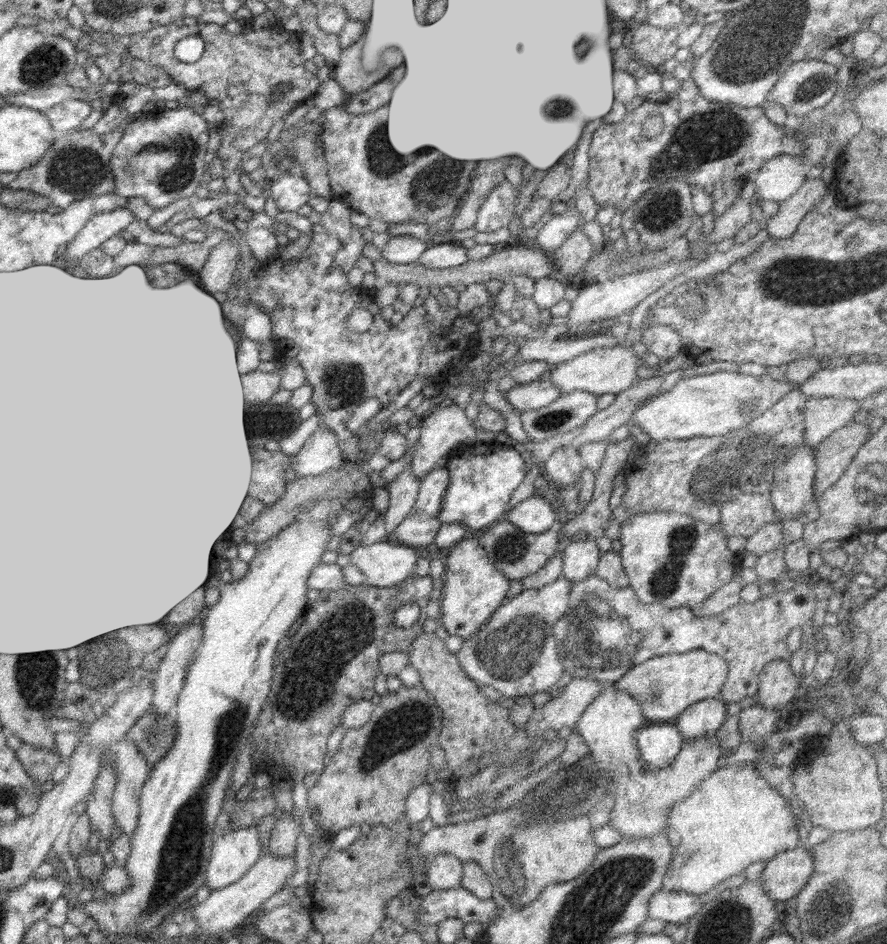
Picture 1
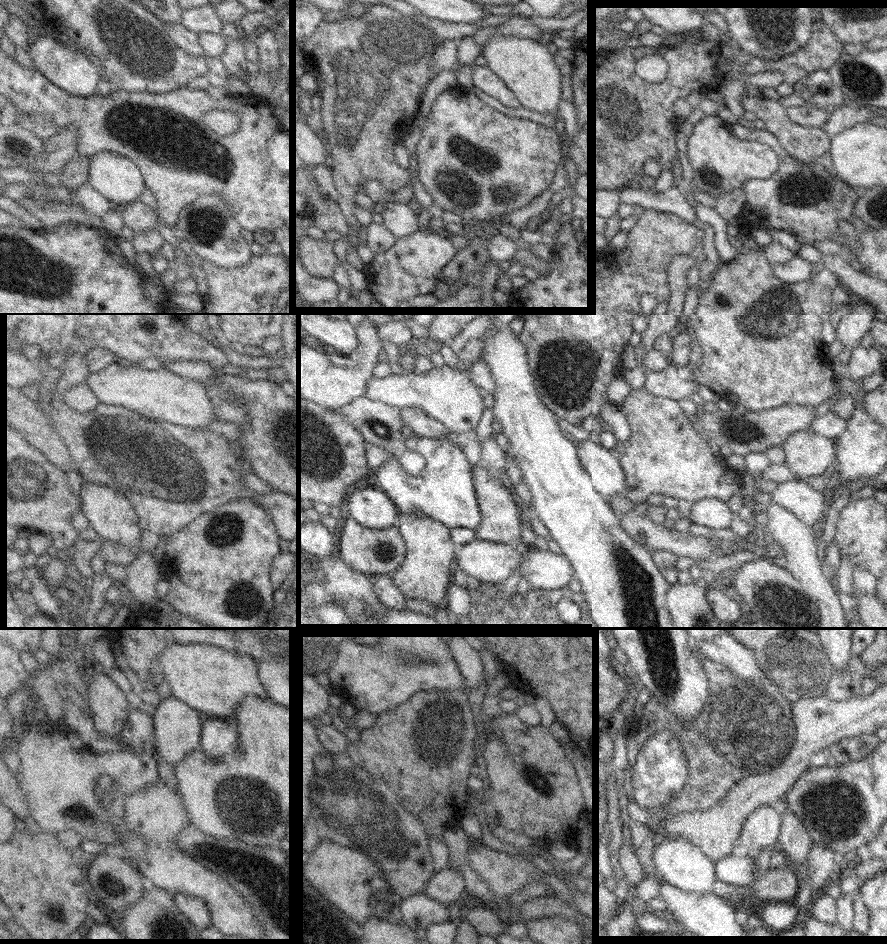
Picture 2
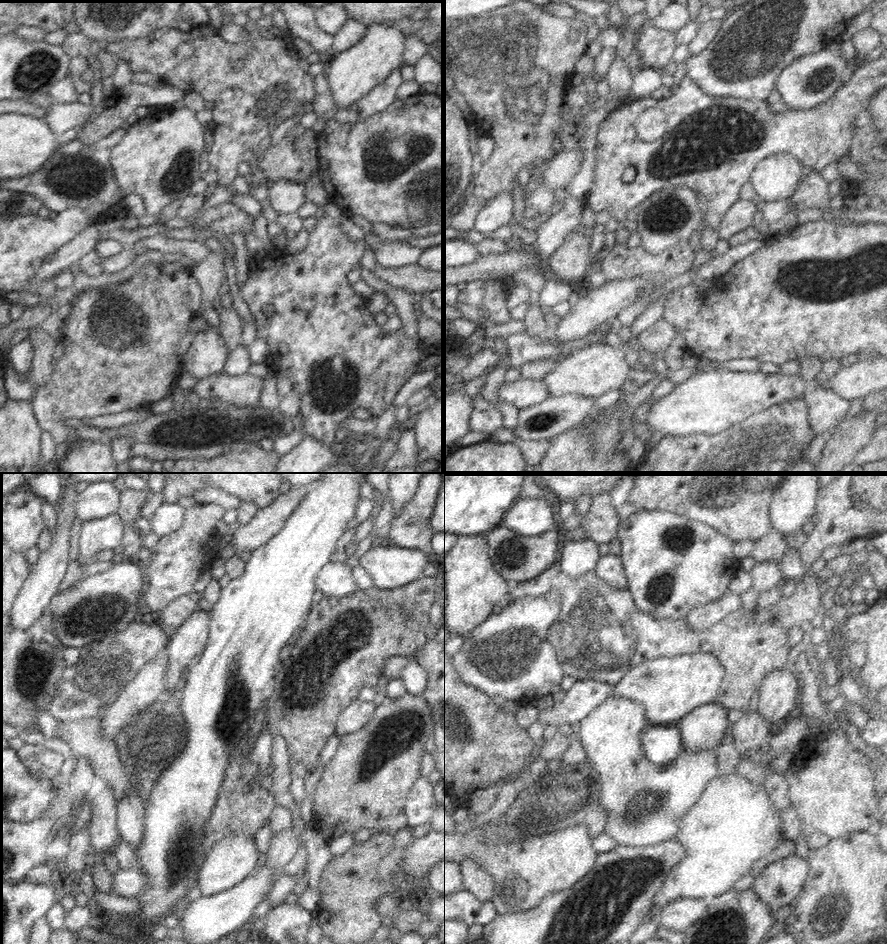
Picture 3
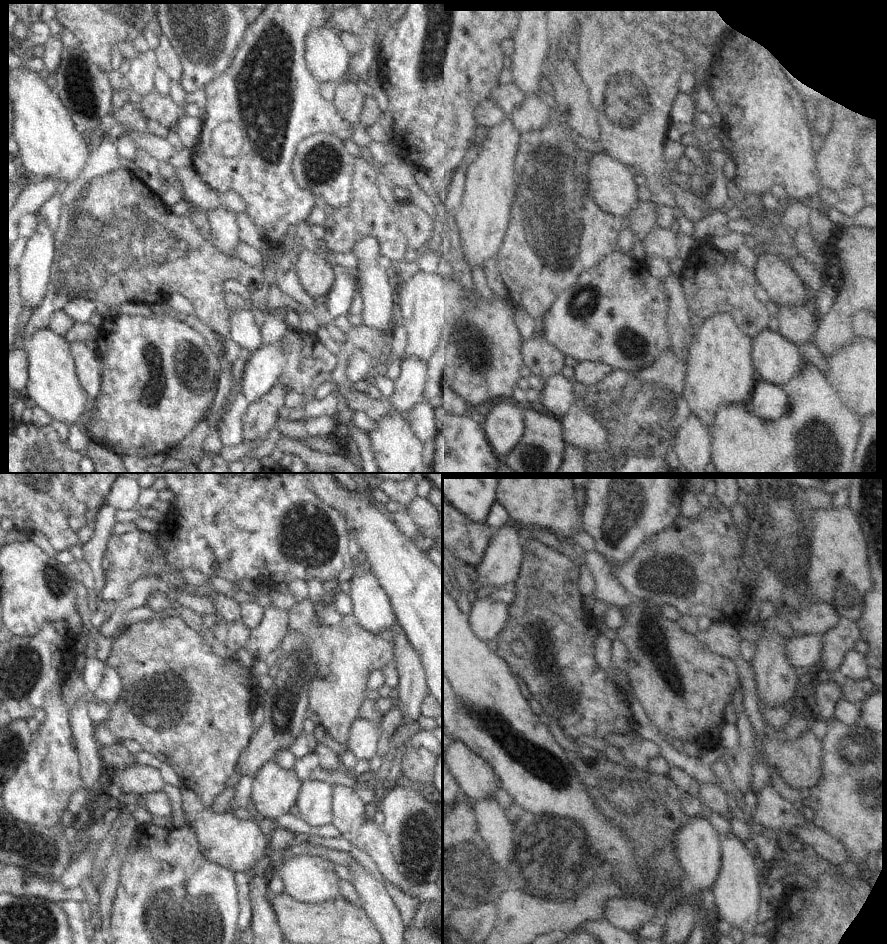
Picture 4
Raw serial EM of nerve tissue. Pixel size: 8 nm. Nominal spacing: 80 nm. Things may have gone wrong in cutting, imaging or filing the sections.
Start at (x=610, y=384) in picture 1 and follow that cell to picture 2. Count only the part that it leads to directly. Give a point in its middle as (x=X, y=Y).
(x=314, y=376)

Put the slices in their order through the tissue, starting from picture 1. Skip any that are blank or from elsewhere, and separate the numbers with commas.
1, 3, 4, 2

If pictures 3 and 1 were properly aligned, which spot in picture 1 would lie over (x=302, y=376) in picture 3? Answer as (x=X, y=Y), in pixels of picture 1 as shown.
(x=305, y=373)

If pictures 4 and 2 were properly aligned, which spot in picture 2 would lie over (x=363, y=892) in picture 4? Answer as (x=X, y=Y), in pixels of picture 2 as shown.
(x=855, y=579)

